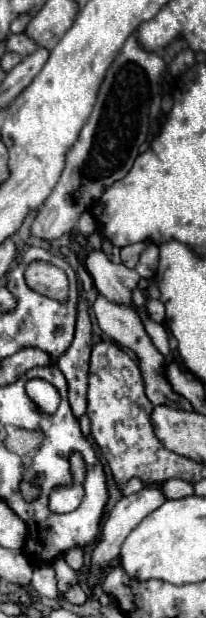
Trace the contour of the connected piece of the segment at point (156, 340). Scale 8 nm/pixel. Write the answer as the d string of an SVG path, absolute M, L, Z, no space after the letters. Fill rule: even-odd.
M136 307L136 309L138 309L138 313L140 313L142 321L144 321L144 327L146 327L152 343L156 345L156 349L158 349L162 355L166 355L166 353L168 353L168 335L166 335L166 329L164 329L162 325L154 323L152 319L148 319L148 315L146 315L140 307Z

